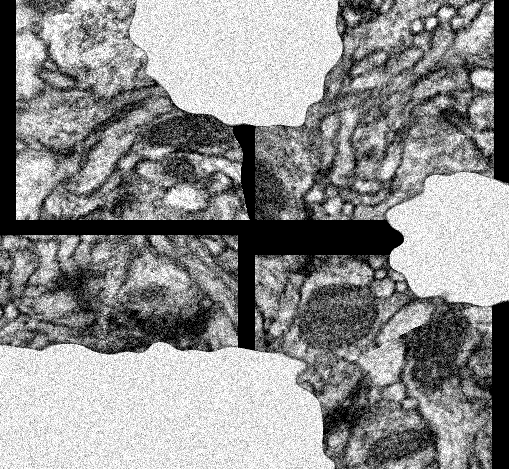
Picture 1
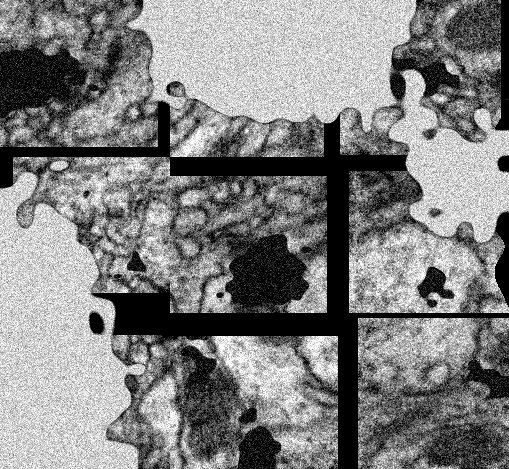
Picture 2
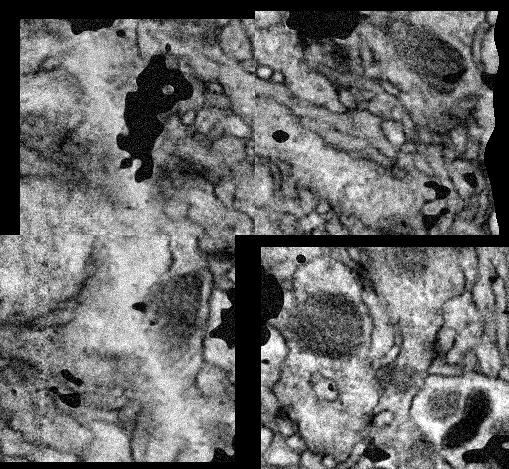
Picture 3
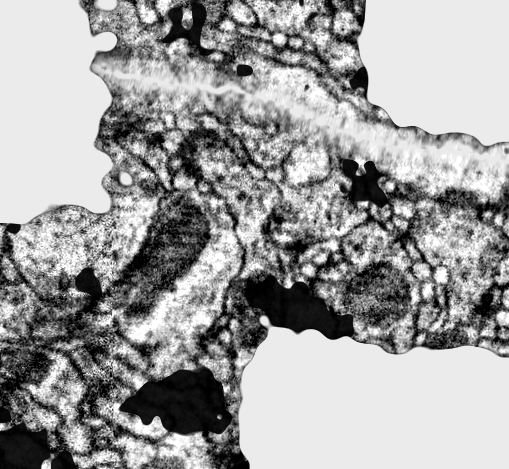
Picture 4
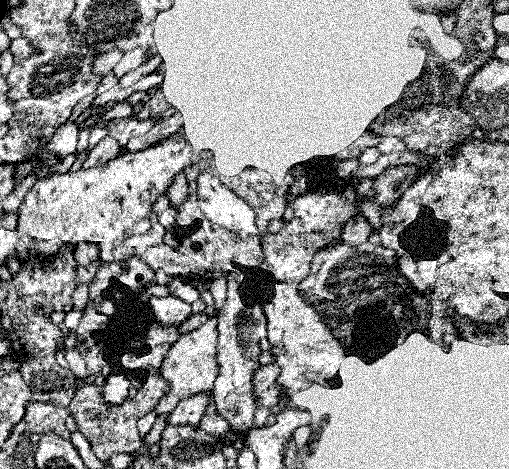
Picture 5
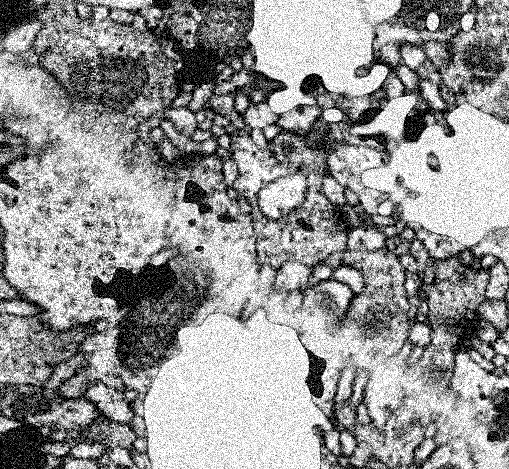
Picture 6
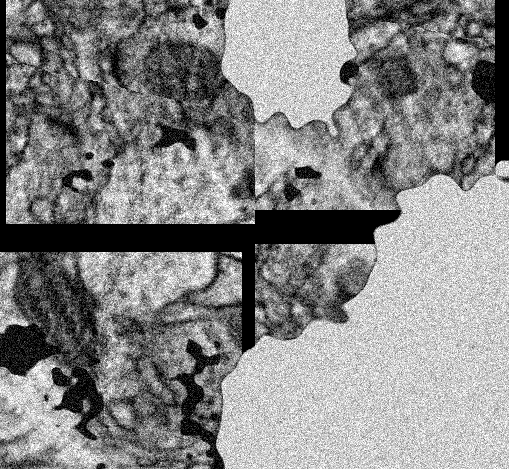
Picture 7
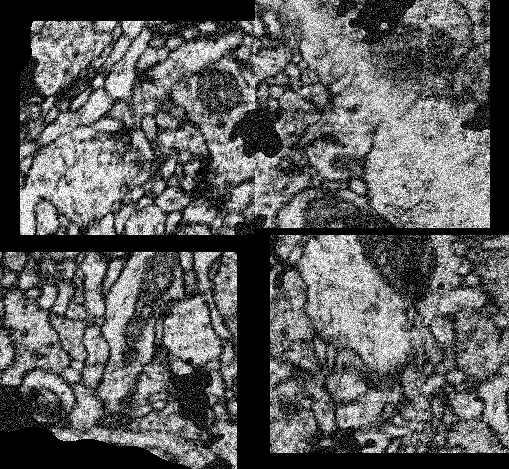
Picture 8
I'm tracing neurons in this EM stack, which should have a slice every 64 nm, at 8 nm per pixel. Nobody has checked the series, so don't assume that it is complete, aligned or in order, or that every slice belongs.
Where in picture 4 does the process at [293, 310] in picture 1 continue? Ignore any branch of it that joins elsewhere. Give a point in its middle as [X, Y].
[428, 312]

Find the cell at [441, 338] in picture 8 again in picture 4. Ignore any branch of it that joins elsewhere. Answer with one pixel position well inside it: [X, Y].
[50, 377]

